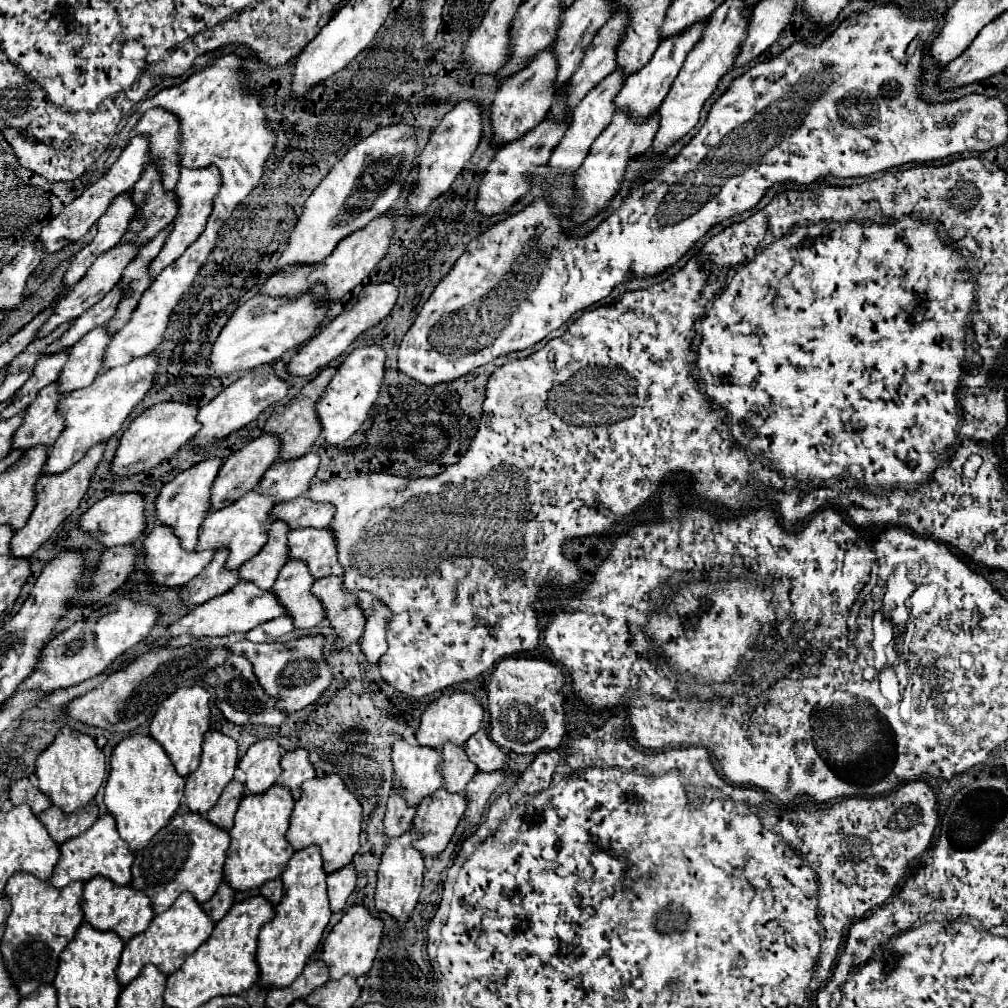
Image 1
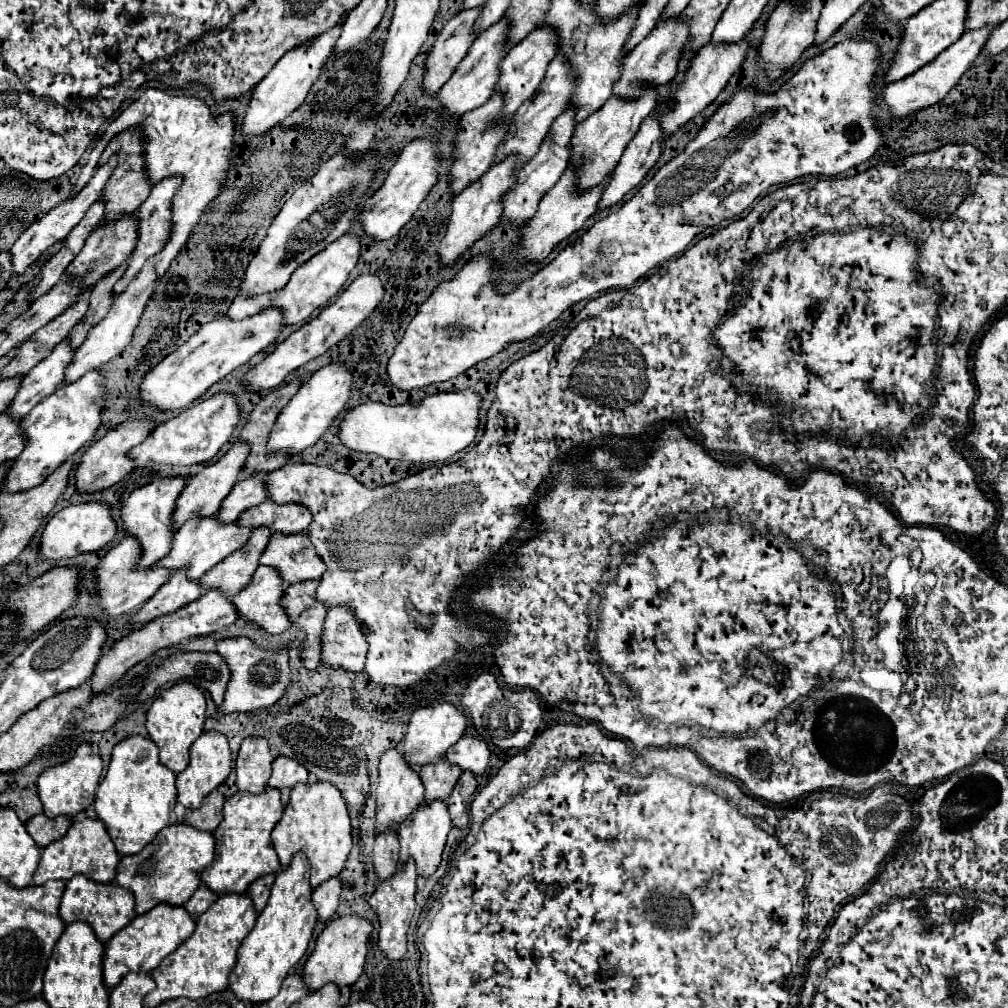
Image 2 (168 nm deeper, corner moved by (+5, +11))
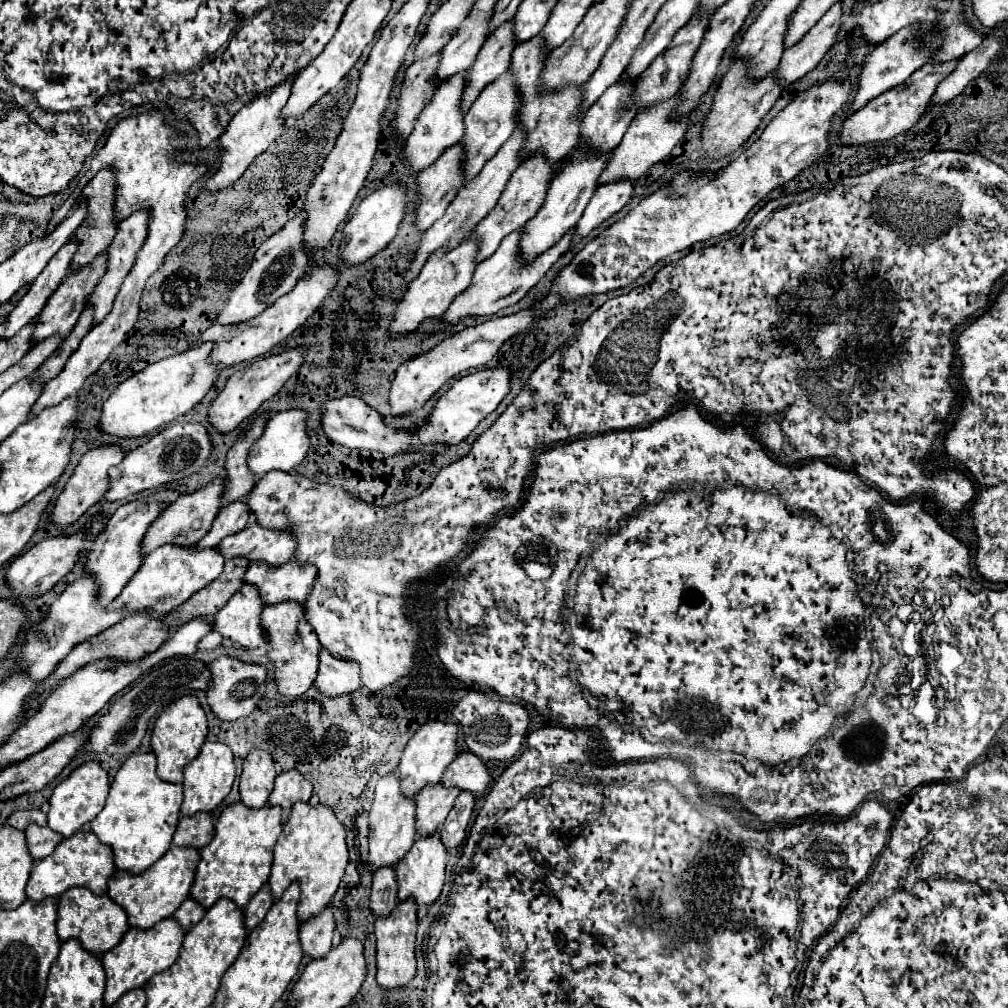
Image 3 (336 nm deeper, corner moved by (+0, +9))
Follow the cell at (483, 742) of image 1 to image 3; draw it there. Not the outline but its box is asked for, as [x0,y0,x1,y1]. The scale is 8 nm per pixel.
[441,751,491,797]

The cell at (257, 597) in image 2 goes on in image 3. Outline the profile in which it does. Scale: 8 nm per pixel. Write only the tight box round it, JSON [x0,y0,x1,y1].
[215,583,267,649]

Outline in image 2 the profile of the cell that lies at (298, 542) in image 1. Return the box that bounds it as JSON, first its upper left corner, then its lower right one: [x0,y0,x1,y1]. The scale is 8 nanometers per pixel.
[260,533,326,585]

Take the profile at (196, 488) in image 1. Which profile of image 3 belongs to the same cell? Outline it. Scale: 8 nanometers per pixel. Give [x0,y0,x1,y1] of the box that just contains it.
[85,497,165,605]

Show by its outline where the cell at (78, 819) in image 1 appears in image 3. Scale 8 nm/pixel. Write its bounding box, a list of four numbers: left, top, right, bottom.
[25,825,63,861]

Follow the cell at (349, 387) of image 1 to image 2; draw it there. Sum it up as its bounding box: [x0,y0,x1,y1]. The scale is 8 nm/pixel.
[268,363,352,457]

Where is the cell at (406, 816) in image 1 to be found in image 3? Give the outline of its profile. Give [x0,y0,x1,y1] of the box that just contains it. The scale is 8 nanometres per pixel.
[369,867,397,915]

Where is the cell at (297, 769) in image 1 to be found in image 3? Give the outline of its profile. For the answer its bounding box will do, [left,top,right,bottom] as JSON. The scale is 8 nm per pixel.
[269,769,313,823]

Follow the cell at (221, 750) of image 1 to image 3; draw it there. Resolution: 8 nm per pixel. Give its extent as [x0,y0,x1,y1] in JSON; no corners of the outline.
[181,741,235,815]

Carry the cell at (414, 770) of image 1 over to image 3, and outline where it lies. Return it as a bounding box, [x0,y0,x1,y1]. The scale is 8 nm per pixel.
[369,773,417,869]

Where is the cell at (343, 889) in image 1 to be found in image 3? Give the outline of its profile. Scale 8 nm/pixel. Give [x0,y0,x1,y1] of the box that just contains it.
[299,905,335,957]

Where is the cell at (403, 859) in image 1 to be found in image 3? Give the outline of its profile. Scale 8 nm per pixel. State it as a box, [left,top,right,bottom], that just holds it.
[375,899,417,987]

